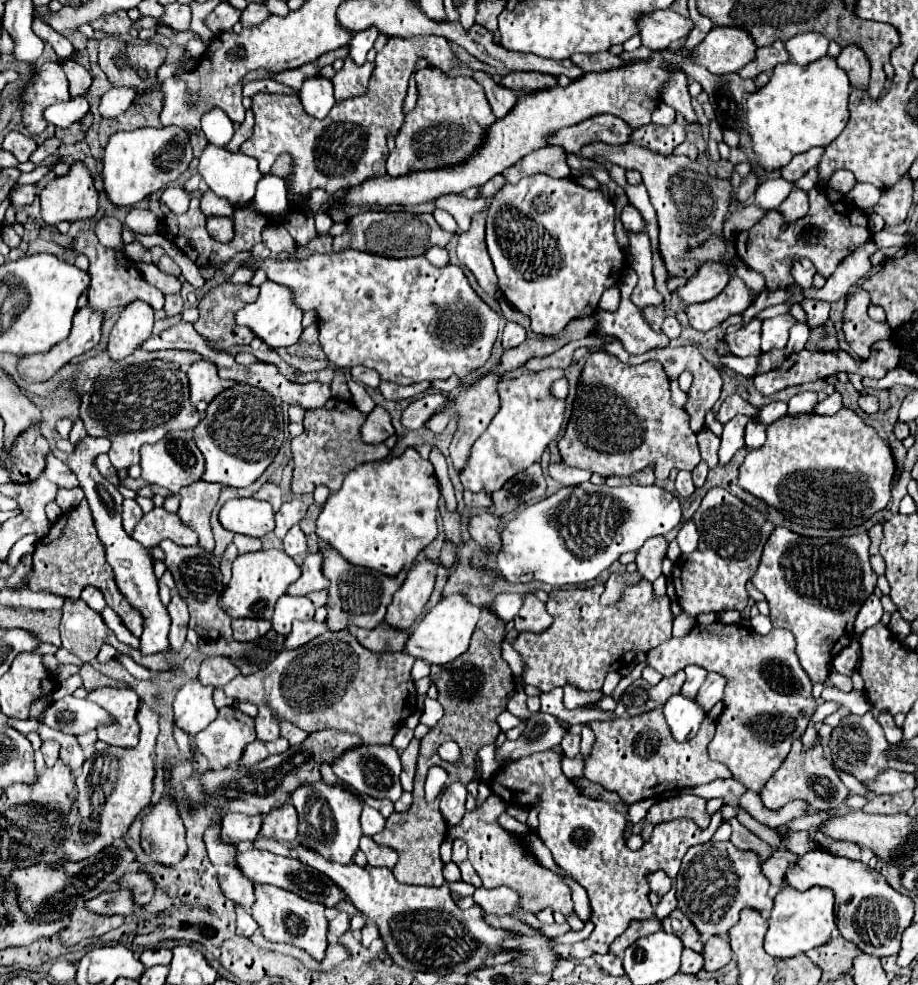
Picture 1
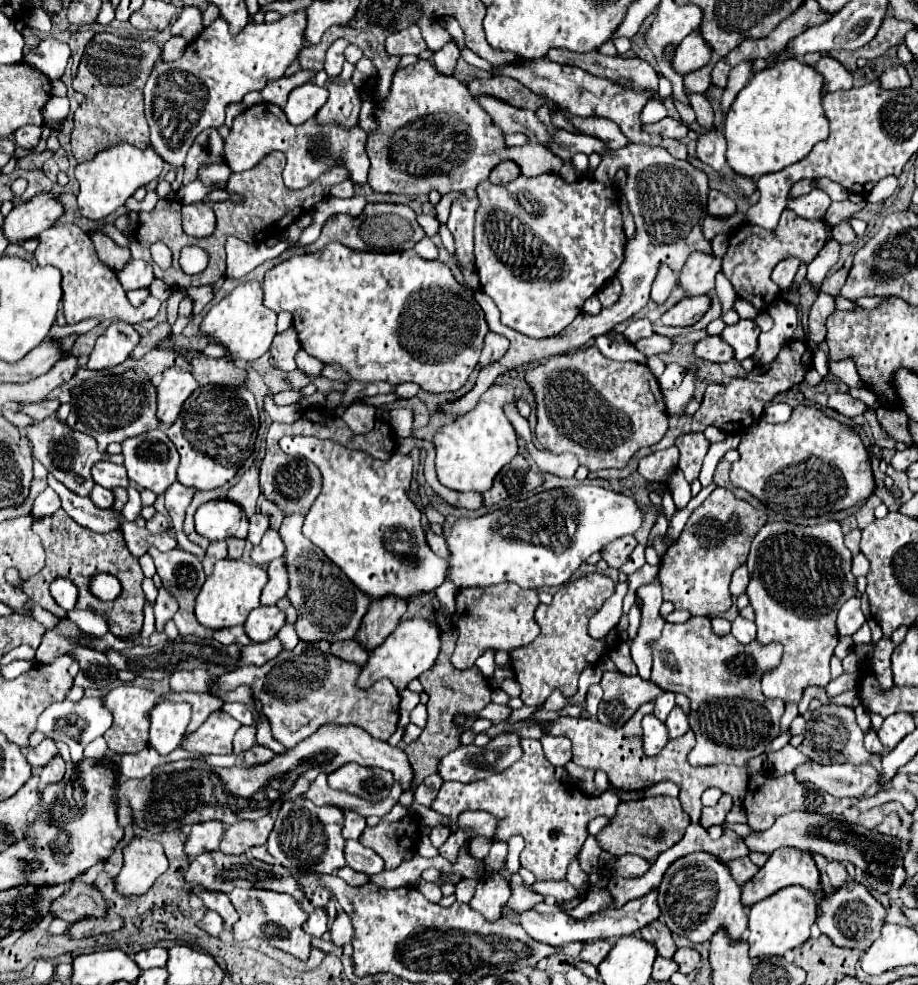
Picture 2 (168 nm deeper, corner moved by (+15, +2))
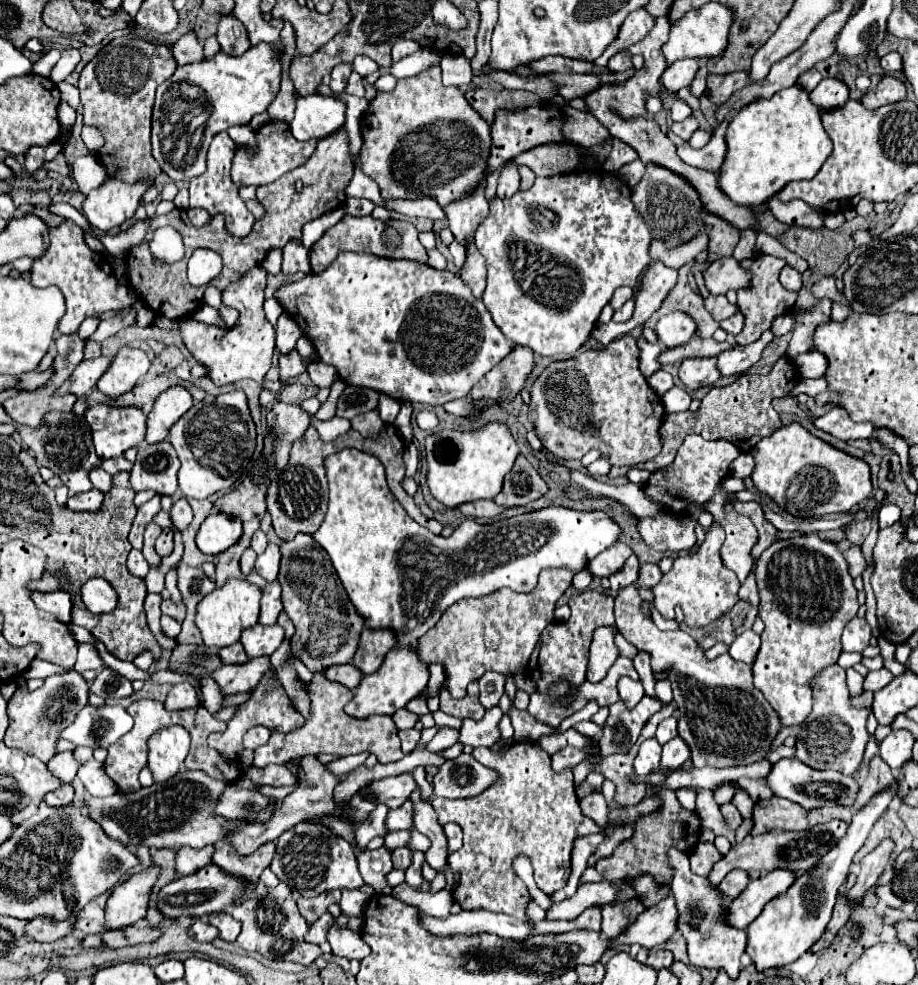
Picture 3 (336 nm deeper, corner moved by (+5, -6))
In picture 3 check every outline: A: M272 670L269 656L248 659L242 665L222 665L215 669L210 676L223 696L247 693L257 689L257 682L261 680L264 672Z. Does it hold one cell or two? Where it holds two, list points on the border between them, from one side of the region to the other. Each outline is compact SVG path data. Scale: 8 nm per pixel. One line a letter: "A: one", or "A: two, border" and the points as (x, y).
A: one

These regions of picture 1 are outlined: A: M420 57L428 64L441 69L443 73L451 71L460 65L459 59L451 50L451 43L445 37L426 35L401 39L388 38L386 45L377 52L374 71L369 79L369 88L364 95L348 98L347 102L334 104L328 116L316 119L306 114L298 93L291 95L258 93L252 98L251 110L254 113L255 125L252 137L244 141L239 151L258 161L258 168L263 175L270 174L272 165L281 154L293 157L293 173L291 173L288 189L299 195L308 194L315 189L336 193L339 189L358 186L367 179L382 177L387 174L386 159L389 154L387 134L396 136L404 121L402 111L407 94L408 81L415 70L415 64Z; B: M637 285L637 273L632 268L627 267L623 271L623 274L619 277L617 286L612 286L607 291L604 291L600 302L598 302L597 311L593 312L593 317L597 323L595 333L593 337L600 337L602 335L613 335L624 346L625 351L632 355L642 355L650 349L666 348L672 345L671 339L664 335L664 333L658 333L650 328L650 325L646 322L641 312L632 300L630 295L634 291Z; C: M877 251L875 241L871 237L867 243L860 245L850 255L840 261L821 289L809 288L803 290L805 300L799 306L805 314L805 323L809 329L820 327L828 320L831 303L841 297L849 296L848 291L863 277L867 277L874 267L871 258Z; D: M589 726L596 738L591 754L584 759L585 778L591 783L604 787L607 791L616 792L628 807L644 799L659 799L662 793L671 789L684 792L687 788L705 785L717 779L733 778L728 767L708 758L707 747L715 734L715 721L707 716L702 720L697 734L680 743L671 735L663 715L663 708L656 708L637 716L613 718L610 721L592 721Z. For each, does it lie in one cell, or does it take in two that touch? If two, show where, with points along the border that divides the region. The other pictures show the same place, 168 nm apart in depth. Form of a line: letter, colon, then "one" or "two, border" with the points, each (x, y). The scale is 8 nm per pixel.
A: one
B: two, border (618, 285), (619, 303), (617, 307), (612, 311), (598, 308)
C: two, border (805, 299), (823, 299), (830, 303)
D: one

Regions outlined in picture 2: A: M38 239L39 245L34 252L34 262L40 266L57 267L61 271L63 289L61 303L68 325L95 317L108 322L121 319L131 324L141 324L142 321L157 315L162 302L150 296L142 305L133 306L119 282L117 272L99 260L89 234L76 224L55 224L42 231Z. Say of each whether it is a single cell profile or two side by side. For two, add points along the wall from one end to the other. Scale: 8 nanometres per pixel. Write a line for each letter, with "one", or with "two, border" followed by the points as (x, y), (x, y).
A: one

